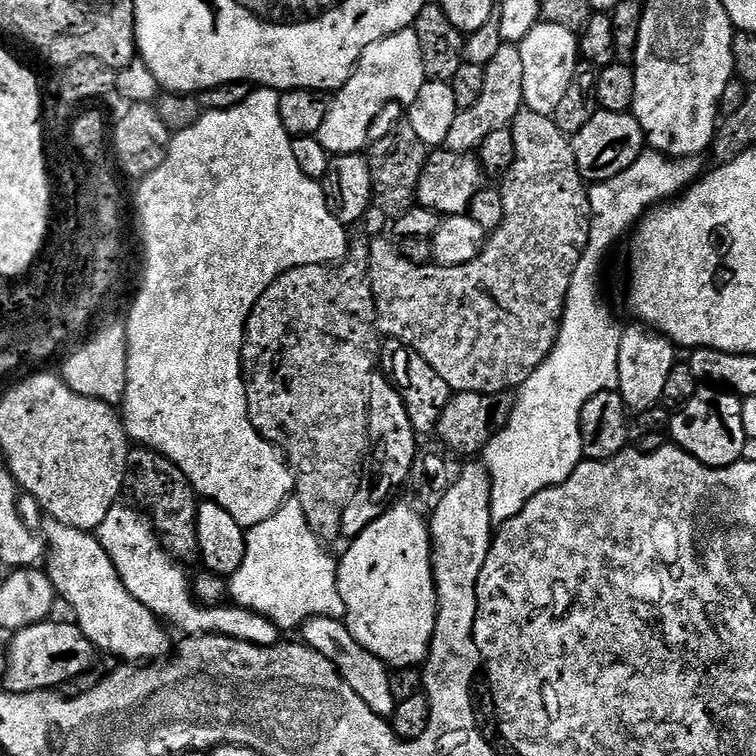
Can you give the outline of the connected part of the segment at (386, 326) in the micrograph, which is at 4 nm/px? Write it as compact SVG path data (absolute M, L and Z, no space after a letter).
M527 107L521 108L519 114L512 119L510 127L514 138L514 162L508 167L507 172L503 173L504 184L499 185L502 194L502 214L504 215L502 226L498 226L490 233L484 241L483 250L473 260L462 266L450 266L449 268L437 266L435 263L415 264L403 256L397 245L395 248L388 240L375 241L373 239L368 246L368 281L372 284L379 331L385 337L401 340L403 344L413 348L418 354L422 354L422 358L426 358L426 362L430 362L430 366L434 366L434 370L438 370L438 374L442 374L442 378L453 393L477 392L485 396L495 392L512 392L519 390L526 382L526 378L530 378L530 374L534 374L536 367L552 353L552 347L556 345L570 282L574 278L574 270L578 266L590 238L589 185L581 176L576 165L571 139L556 125L555 119L551 115L535 113L534 110Z

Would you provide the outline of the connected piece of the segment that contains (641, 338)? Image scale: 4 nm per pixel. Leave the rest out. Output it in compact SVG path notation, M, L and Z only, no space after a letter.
M632 322L629 328L627 325L621 331L618 346L618 391L633 413L657 407L663 401L666 378L678 362L676 352L678 353L677 345L668 337L661 336L659 332L639 322Z

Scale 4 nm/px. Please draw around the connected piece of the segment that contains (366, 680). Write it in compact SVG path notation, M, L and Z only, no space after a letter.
M315 616L302 625L303 632L303 643L327 658L340 673L346 686L350 686L350 690L354 690L354 694L358 694L358 698L362 698L362 702L366 702L366 706L370 706L370 710L374 710L378 718L391 717L398 701L394 694L390 694L390 669L356 641L343 619L334 616Z

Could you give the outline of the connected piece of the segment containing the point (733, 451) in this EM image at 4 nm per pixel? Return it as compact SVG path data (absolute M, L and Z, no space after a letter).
M708 386L697 387L694 398L690 398L690 402L686 402L671 417L671 443L688 452L699 464L725 468L742 459L748 441L746 430L742 430L742 399L728 390L719 392L716 388L704 387Z

